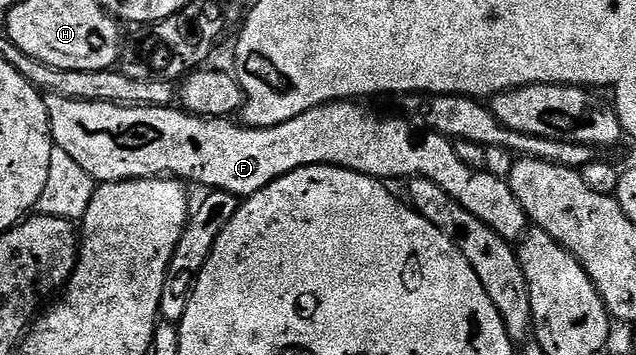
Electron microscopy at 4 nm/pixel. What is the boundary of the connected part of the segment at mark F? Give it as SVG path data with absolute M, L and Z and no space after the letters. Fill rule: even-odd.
M46 93L44 95L45 103L47 104L47 112L49 113L49 123L51 124L51 132L53 133L53 145L63 148L63 152L67 152L67 156L71 156L77 163L92 176L93 181L100 184L102 182L130 182L136 178L163 178L166 176L176 176L181 180L188 180L190 183L198 182L201 186L209 186L210 191L222 190L228 194L237 195L238 199L244 200L252 196L255 192L259 192L263 188L267 188L267 184L271 184L276 178L287 176L291 172L295 172L304 166L341 166L344 170L354 170L360 174L366 174L378 180L390 180L389 178L402 178L408 180L411 178L426 178L431 180L431 184L439 184L439 188L443 188L443 192L447 192L447 196L451 196L451 200L455 200L455 204L463 204L463 208L467 208L467 212L471 212L471 216L475 216L479 220L483 220L483 224L487 224L487 228L491 228L495 232L499 232L499 236L503 236L510 244L516 243L518 240L525 237L527 227L530 225L530 220L525 214L523 204L519 204L519 200L515 200L515 192L511 192L508 181L504 177L496 178L495 175L489 174L488 169L476 170L475 168L467 168L467 164L463 164L463 160L459 160L459 156L455 152L453 142L450 139L443 137L442 134L432 132L420 132L416 134L407 123L401 118L380 118L377 114L372 114L369 110L364 110L363 107L357 106L356 101L342 100L339 102L326 102L324 106L316 106L307 112L303 112L299 116L295 116L291 120L287 120L283 124L275 124L271 128L255 128L254 126L246 126L238 124L236 121L229 118L200 118L198 114L191 114L184 108L176 108L172 105L167 106L121 106L118 102L88 102L87 100L71 100L64 98L58 94Z

